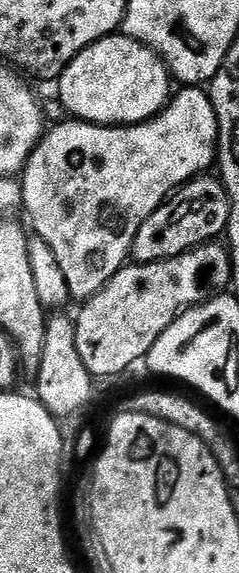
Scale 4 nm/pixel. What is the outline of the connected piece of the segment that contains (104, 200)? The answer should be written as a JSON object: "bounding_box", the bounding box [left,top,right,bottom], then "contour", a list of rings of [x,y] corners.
{"bounding_box":[20,88,217,300],"contour":[[[181,88],[178,94],[176,91],[170,97],[169,105],[164,110],[159,111],[155,117],[148,118],[146,122],[140,122],[137,126],[96,126],[93,122],[80,120],[62,120],[50,125],[42,134],[41,141],[34,148],[28,164],[25,165],[20,184],[23,192],[24,213],[29,213],[29,218],[33,221],[32,233],[44,240],[51,248],[51,252],[55,252],[55,257],[59,259],[59,268],[63,268],[63,276],[67,276],[70,299],[84,300],[98,294],[120,272],[121,267],[130,261],[133,252],[133,241],[139,232],[139,228],[143,228],[147,216],[154,214],[186,182],[202,177],[208,171],[205,169],[214,165],[216,157],[217,117],[208,93],[201,88]]]}

